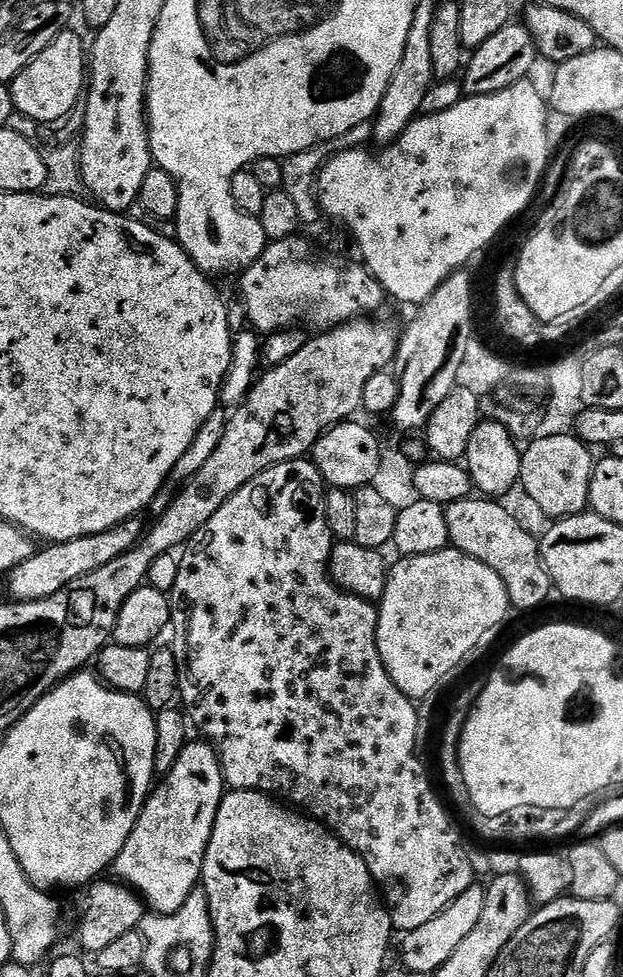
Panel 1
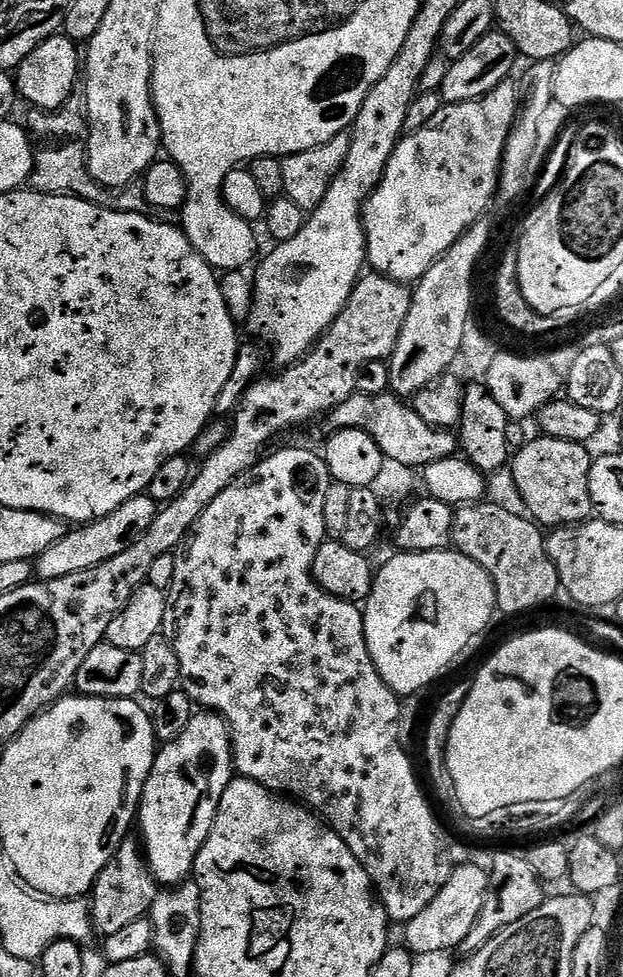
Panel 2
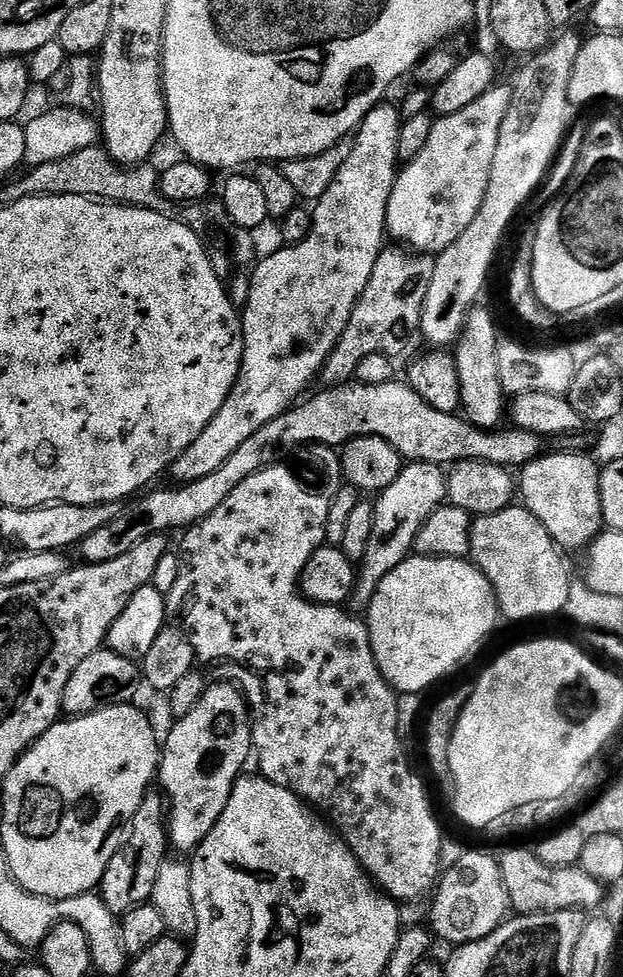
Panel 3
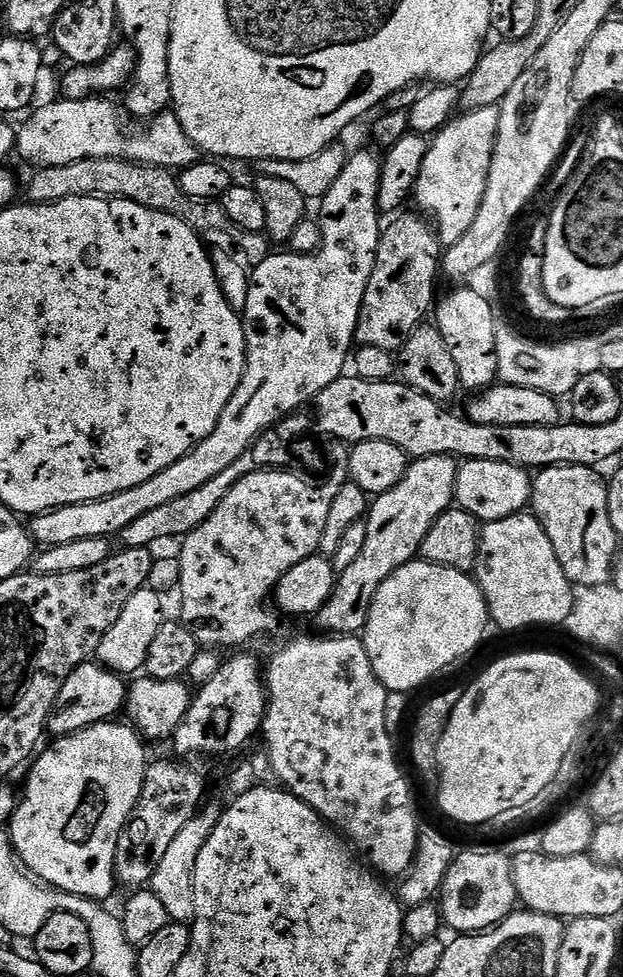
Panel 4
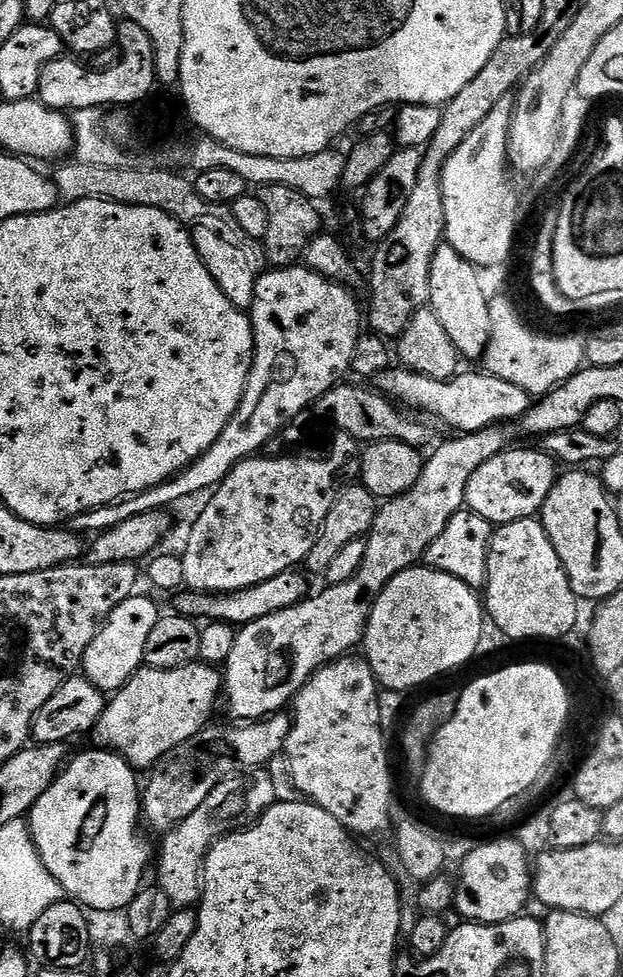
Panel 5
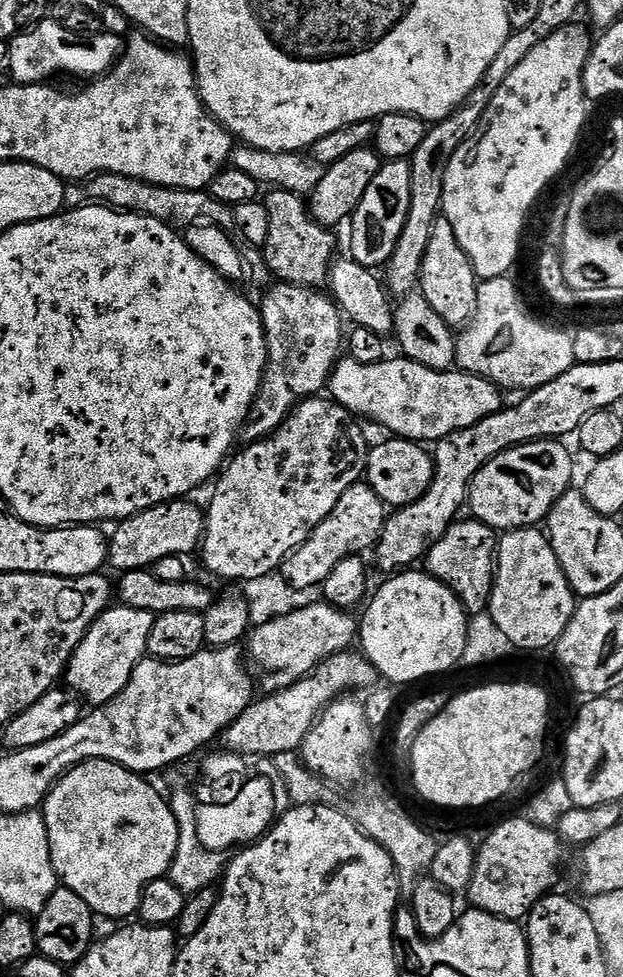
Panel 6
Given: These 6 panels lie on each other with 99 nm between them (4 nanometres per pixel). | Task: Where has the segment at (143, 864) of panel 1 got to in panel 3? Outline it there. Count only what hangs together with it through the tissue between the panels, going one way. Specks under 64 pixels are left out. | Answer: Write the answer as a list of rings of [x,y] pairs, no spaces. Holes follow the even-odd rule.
[[[216,682],[205,687],[194,710],[179,717],[175,723],[169,730],[168,737],[163,737],[162,740],[158,784],[161,784],[159,787],[166,797],[166,823],[171,847],[175,851],[177,848],[180,852],[192,854],[207,838],[210,830],[214,830],[218,818],[222,818],[222,810],[226,810],[226,802],[230,798],[232,788],[245,771],[244,763],[253,755],[252,722],[244,693],[234,684]]]

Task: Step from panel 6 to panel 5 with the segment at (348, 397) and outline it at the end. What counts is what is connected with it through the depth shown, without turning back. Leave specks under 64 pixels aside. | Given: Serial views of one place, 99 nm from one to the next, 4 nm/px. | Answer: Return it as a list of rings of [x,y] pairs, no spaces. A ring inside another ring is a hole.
[[[393,366],[381,376],[375,377],[374,384],[389,400],[395,400],[417,413],[429,412],[430,415],[437,416],[446,427],[453,428],[451,431],[456,434],[477,432],[492,424],[519,421],[526,410],[532,407],[533,397],[522,390],[522,386],[514,386],[514,382],[492,376],[487,370],[479,371],[464,370],[450,380],[438,380],[426,378],[403,366]]]

